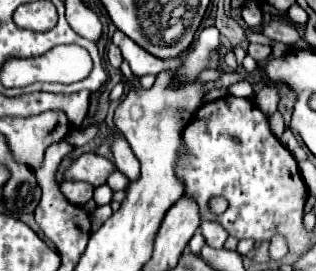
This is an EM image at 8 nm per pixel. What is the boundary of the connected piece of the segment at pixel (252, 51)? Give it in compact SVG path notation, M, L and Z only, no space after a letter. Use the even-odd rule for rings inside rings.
M249 44L247 54L249 54L255 62L263 62L263 60L269 58L269 54L271 54L271 46L265 46L265 44Z

